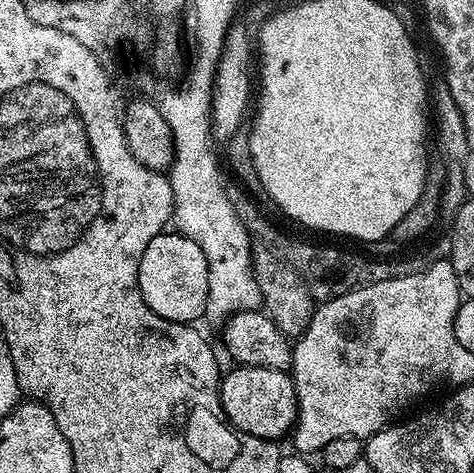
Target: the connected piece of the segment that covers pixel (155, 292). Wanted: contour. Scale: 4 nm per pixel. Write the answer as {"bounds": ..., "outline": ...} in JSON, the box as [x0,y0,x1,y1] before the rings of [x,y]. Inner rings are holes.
{"bounds":[139,230,209,324],"outline":[[[178,230],[160,232],[141,254],[139,289],[153,314],[178,324],[195,322],[206,313],[209,294],[209,266],[201,246]]]}

